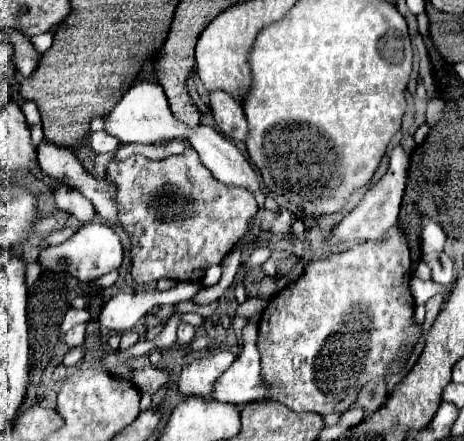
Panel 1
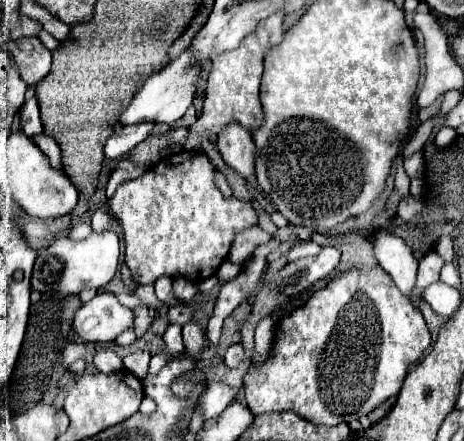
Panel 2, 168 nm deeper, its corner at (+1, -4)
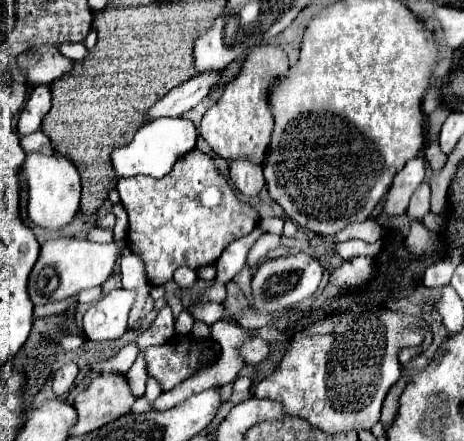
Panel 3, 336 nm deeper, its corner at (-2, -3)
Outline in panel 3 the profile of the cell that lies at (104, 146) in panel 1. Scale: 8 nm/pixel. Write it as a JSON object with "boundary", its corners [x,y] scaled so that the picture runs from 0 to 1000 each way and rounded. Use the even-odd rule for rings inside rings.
{"boundary":[[[440,166],[427,170],[401,188],[392,188],[388,197],[371,202],[353,224],[345,224],[323,252],[319,252],[319,274],[341,270],[341,265],[388,265],[392,256],[409,252],[414,243],[422,243],[444,215],[448,206],[466,193],[474,166]]]}

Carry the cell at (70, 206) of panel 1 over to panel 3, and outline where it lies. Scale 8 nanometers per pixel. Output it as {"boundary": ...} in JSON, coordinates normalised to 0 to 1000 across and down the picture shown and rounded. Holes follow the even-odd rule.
{"boundary":[[[56,347],[39,401],[60,424],[60,492],[69,506],[99,519],[129,519],[159,497],[172,465],[172,397],[142,356]]]}

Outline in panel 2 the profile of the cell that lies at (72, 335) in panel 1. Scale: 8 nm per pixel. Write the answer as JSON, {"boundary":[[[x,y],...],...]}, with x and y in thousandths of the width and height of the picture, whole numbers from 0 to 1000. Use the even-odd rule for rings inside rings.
{"boundary":[[[162,776],[144,780],[140,794],[136,794],[136,834],[149,839],[149,825],[157,825],[162,816],[170,816],[179,807],[183,807],[183,785],[179,780],[162,780]]]}

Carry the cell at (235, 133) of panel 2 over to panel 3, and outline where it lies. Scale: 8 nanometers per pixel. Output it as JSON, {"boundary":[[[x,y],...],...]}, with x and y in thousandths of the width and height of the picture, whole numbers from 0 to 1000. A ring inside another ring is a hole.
{"boundary":[[[534,361],[496,365],[496,406],[517,438],[539,447],[552,447],[569,424],[565,374],[552,374],[547,365],[534,365]]]}

